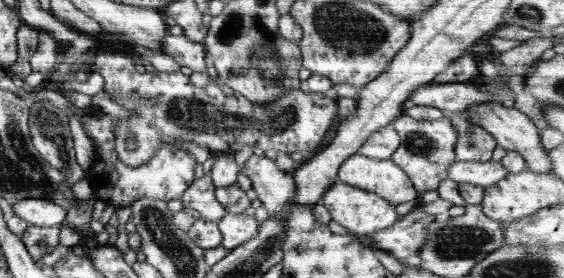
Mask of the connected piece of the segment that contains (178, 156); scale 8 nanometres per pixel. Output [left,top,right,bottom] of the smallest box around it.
[82,109,197,209]

